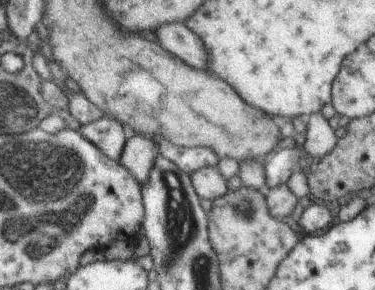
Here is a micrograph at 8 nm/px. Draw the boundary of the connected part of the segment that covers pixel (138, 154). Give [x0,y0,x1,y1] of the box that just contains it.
[121,134,159,186]

